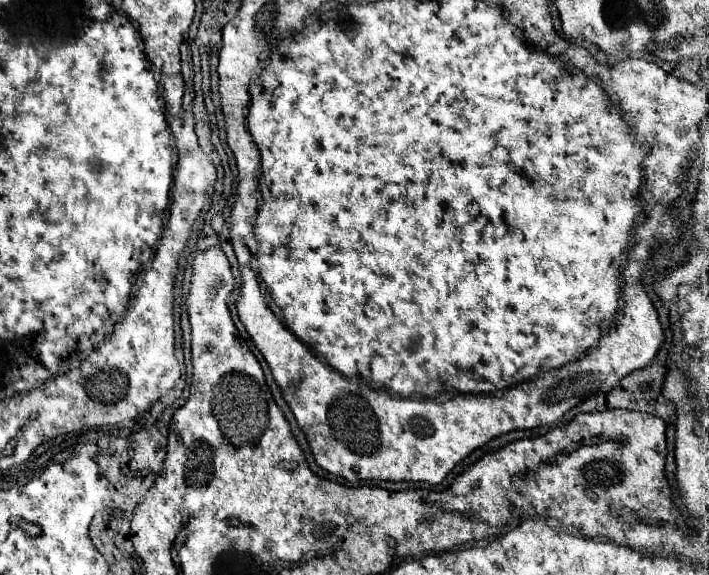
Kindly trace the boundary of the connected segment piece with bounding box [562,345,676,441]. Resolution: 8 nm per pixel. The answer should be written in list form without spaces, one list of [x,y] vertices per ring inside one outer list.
[[[662,347],[662,351],[658,353],[658,357],[642,371],[634,371],[630,375],[626,375],[626,379],[622,379],[622,383],[618,383],[618,387],[606,395],[594,395],[590,399],[586,399],[582,405],[570,409],[562,423],[568,423],[574,415],[578,413],[590,413],[590,411],[602,411],[602,409],[634,409],[634,411],[642,411],[642,413],[652,413],[652,415],[658,415],[660,419],[666,421],[666,431],[668,431],[668,441],[674,441],[674,427],[676,427],[676,411],[674,411],[674,405],[670,401],[666,401],[660,391],[662,391],[662,383],[664,383],[664,373],[666,373],[666,347]]]

